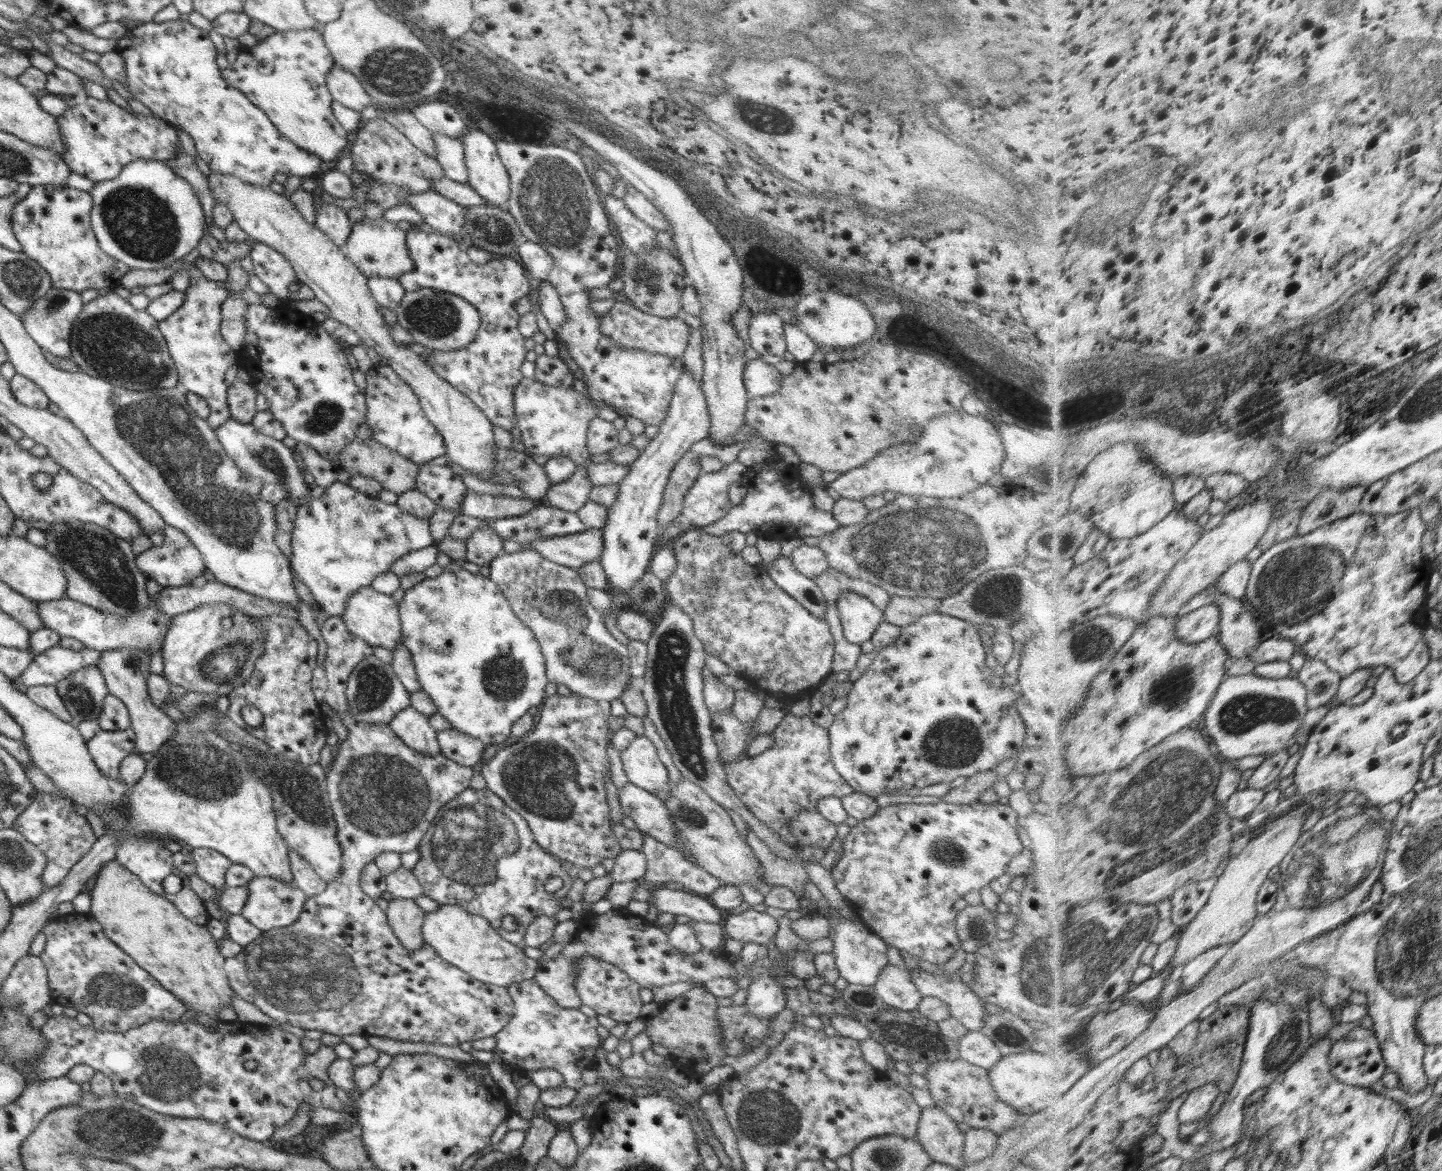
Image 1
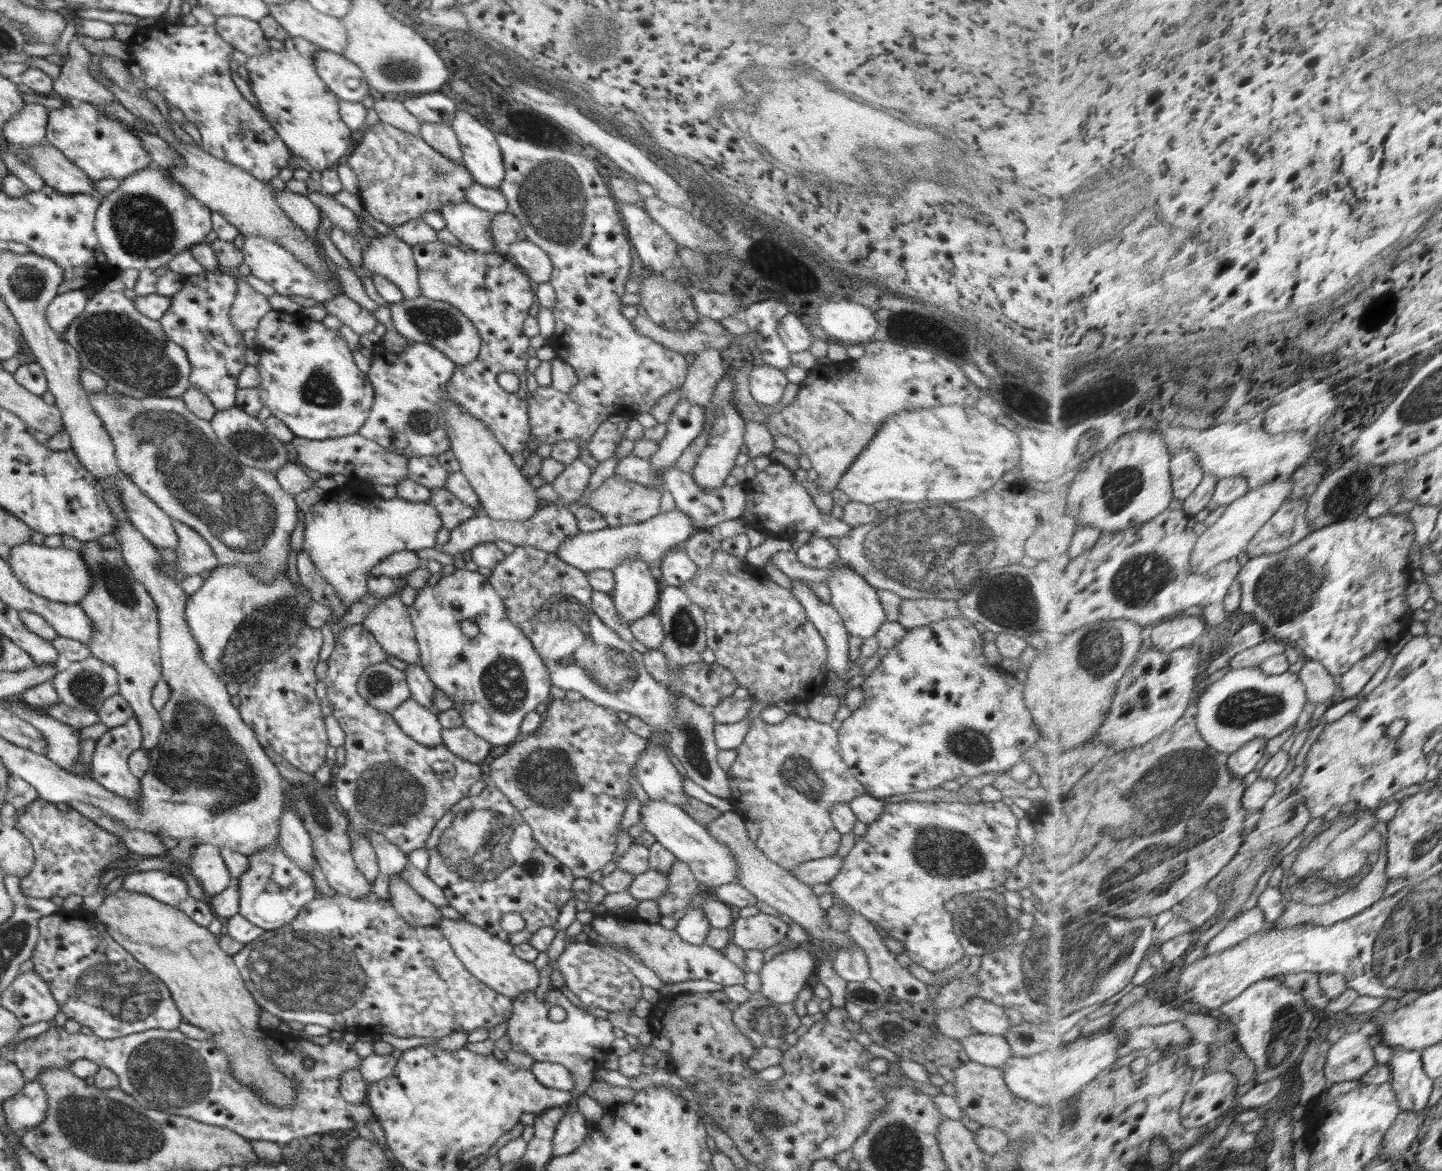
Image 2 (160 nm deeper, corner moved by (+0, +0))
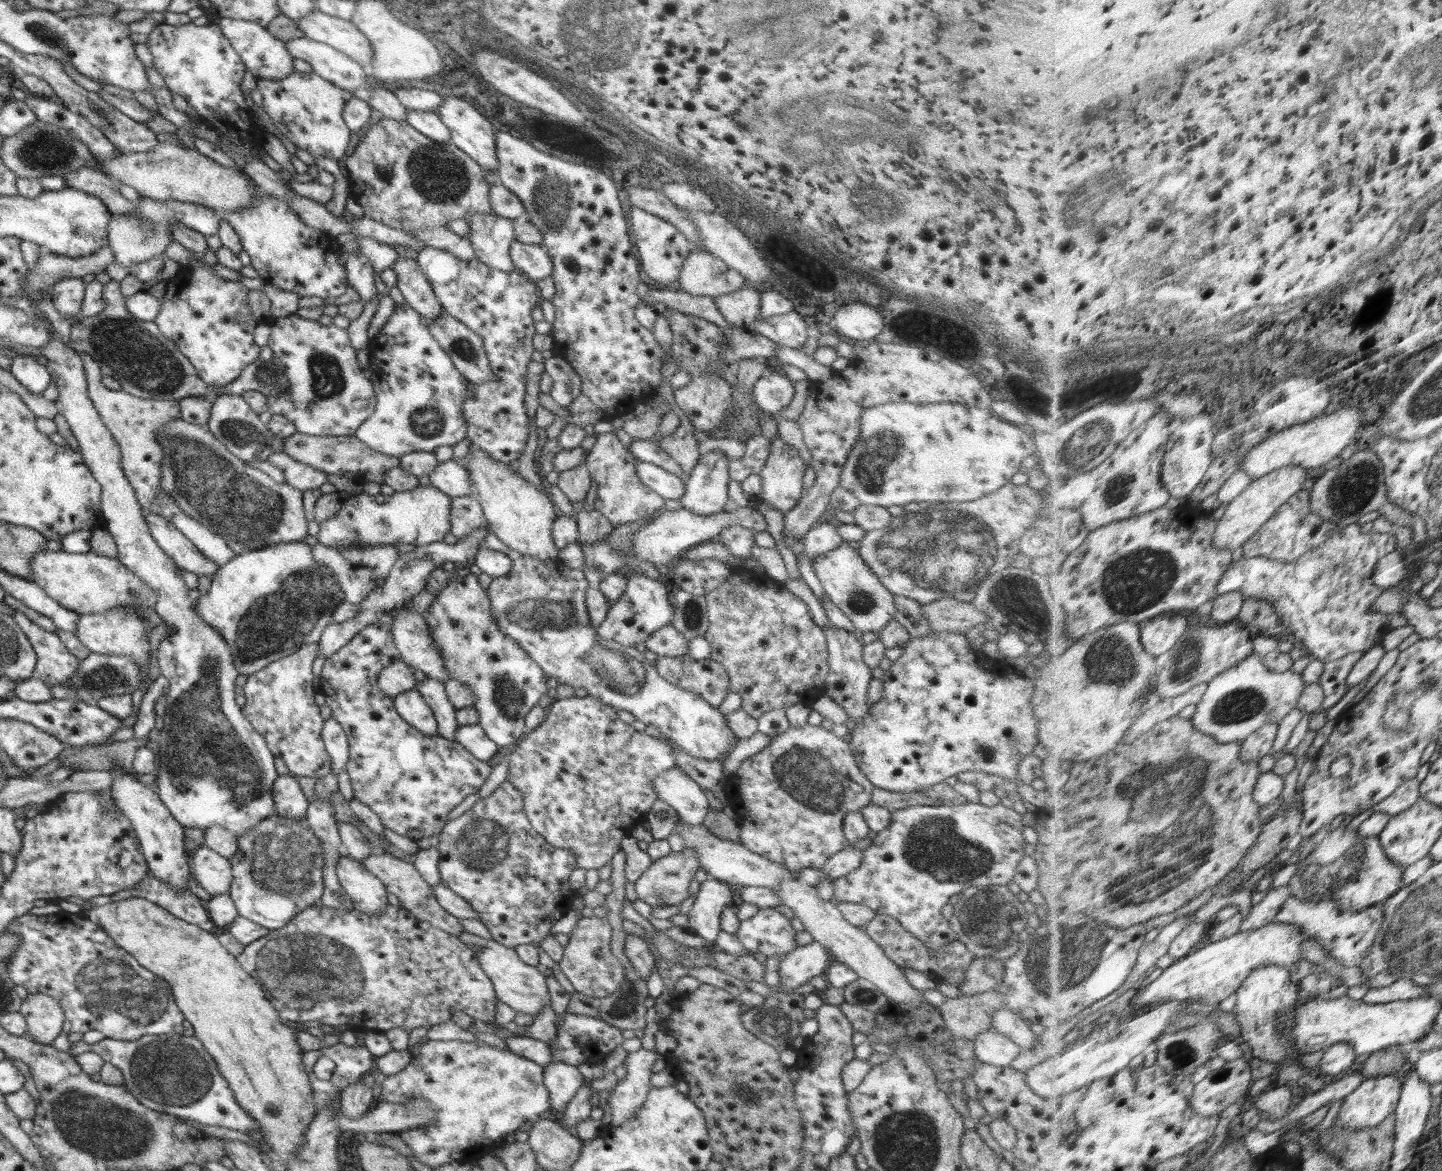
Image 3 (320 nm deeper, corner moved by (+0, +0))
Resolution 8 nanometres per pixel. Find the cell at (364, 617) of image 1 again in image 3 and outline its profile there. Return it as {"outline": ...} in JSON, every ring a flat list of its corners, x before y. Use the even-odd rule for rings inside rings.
{"outline":[[405,609,394,615,390,626,402,661,421,670,427,678,442,682,448,680,449,672,445,667,443,654,436,646,423,615,415,610]]}

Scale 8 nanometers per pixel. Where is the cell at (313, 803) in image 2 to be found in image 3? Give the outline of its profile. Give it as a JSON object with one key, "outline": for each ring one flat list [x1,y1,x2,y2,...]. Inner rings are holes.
{"outline":[[342,852,336,865,336,874,340,886,352,901,353,908,368,916,380,915,386,907,387,891,384,883,370,874,358,860]]}

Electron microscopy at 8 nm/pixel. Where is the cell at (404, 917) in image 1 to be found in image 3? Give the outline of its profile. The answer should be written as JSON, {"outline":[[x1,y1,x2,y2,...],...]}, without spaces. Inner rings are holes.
{"outline":[[382,852,367,856,361,863,370,874,373,874,380,882,384,883,387,893,394,894,398,898,400,906,404,910,408,910,414,918,424,920,428,924,432,924,432,926,440,928,440,930,456,937,460,936,460,933,464,931,458,919,441,908,432,894,431,887,420,877,420,873,416,870,412,862,403,861,394,855]]}

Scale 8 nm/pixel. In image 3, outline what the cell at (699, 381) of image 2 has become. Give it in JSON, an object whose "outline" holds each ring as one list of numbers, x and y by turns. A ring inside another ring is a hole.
{"outline":[[704,372,674,392,674,400,695,431,710,433,732,409,731,386,718,373]]}

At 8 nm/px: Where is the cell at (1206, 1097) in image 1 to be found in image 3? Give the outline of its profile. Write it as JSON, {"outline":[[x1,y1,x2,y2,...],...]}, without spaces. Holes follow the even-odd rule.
{"outline":[[1240,1057,1233,1061,1228,1061,1223,1068,1211,1072,1210,1075,1202,1082,1197,1084,1191,1103,1198,1115,1216,1116,1224,1112,1228,1106,1243,1094,1248,1094,1250,1087,1255,1080,1253,1079,1254,1071,1252,1065,1246,1060,1246,1057]]}

